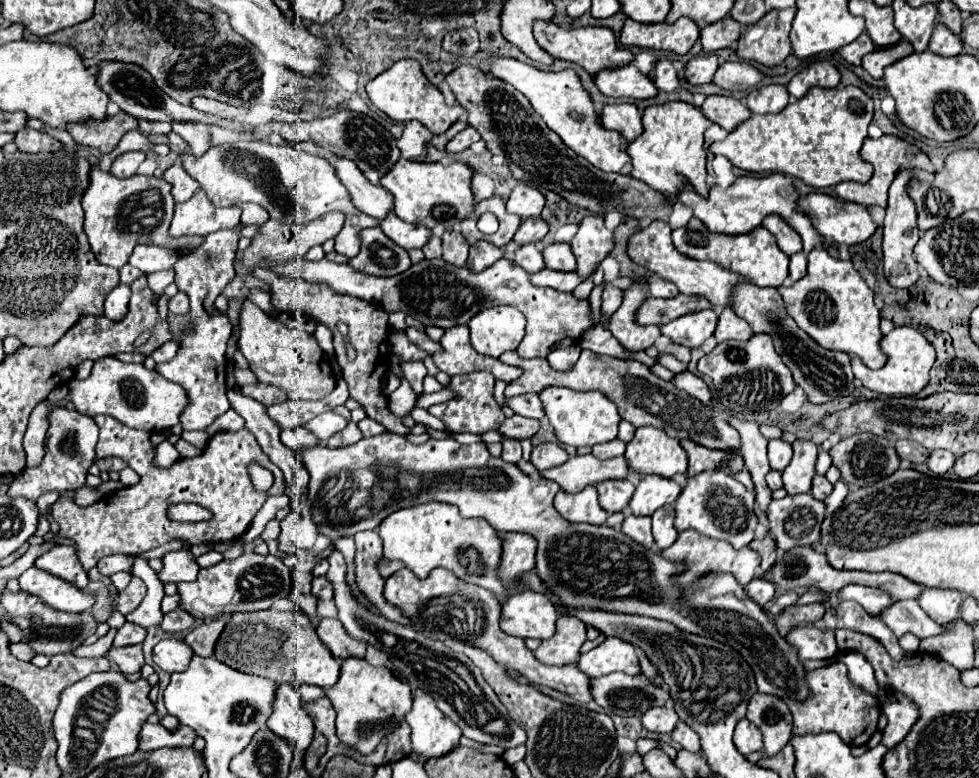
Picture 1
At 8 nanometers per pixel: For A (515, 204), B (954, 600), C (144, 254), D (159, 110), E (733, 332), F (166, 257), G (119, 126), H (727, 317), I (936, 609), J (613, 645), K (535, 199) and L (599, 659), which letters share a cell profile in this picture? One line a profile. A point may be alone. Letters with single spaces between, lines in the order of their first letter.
A K
B I
C F
D
E H
G
J L

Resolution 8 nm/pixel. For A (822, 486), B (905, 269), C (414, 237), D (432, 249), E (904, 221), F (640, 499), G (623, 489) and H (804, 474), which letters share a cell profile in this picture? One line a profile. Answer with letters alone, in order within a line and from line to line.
A
B E
C
D
F
G
H

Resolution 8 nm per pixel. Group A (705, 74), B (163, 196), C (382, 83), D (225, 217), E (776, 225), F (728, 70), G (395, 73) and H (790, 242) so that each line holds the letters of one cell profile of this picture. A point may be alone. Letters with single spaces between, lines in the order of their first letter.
A
B
C G
D
E H
F

